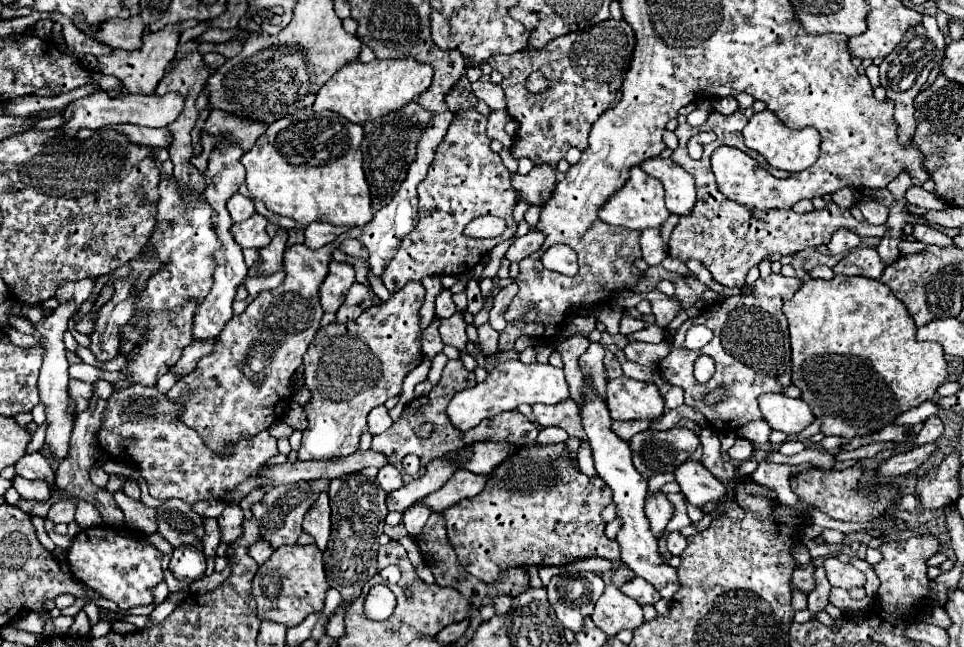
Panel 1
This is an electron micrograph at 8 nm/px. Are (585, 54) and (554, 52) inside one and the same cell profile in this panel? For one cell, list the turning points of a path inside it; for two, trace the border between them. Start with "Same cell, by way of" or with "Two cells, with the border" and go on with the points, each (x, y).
Same cell, by way of (569, 53)

